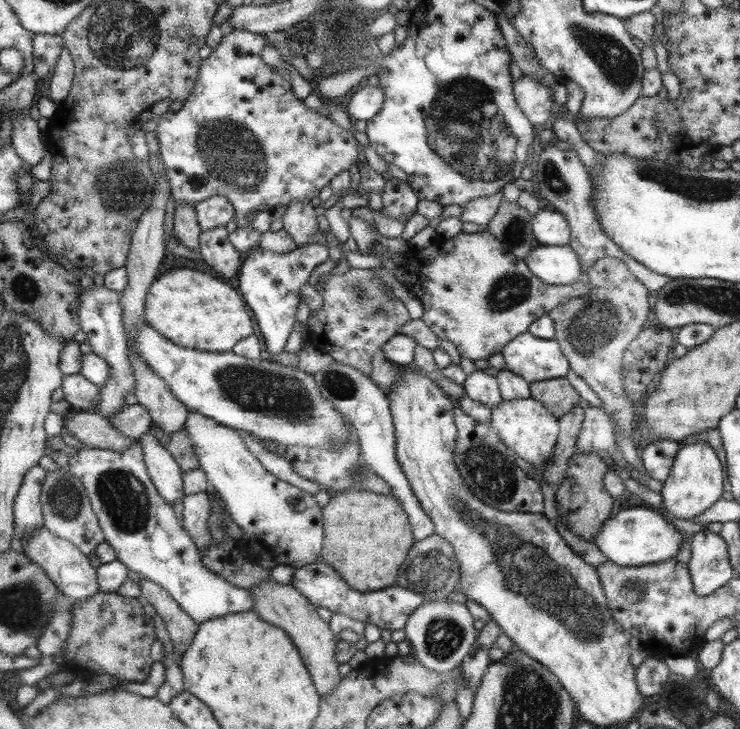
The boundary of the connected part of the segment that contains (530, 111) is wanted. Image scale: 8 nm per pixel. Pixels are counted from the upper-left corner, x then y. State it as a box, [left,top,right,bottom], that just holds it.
[512,75,556,126]

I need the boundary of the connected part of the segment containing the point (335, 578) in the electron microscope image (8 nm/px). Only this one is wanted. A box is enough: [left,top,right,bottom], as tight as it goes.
[289,560,431,631]

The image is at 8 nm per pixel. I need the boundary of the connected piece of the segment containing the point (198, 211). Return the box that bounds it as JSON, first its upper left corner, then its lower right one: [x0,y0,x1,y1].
[192,195,234,232]

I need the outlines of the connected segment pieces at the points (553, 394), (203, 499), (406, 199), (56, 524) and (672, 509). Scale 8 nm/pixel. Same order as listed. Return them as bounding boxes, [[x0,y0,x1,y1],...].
[[528,378,580,418],[182,492,214,552],[380,177,419,223],[40,467,104,557],[659,443,723,520]]

